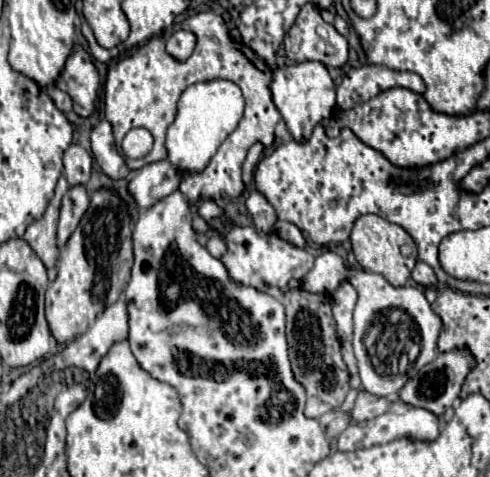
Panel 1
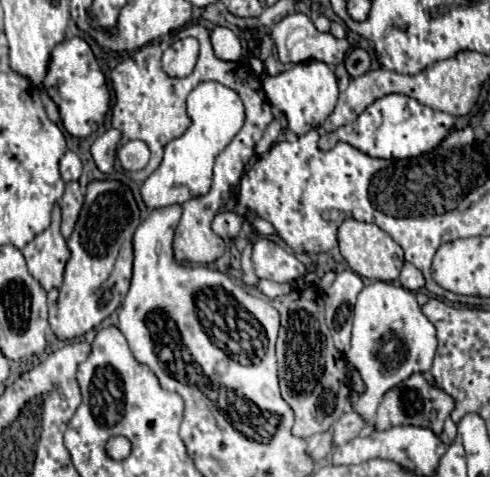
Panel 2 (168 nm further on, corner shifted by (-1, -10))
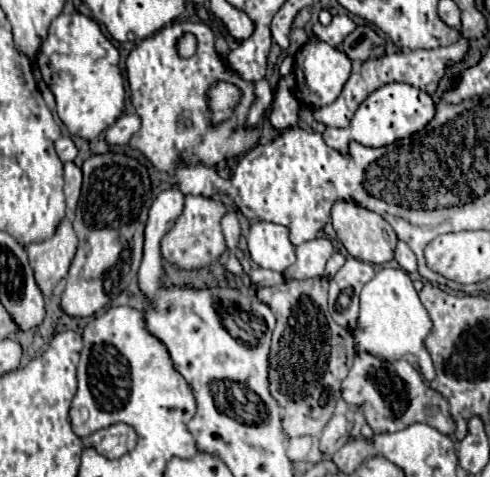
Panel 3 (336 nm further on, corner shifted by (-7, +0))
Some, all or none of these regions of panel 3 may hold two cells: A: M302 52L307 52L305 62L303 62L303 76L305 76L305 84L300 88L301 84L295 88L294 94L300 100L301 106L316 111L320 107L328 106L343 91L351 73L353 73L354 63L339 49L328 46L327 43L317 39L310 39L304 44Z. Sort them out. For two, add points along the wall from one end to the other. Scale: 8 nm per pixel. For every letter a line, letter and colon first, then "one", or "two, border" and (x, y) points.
A: one

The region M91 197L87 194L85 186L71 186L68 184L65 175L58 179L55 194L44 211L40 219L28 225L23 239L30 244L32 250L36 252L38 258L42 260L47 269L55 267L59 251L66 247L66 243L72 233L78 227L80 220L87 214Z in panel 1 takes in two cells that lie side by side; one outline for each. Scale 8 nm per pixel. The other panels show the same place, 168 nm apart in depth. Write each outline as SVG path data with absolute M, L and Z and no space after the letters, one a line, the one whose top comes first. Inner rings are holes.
M65 175L58 179L55 194L40 219L28 225L23 239L30 244L38 258L42 260L47 269L55 267L59 249L57 246L57 223L59 222L59 210L62 197L68 192L68 184Z
M71 186L62 197L57 223L57 246L59 251L66 247L80 220L87 214L91 197L85 186Z

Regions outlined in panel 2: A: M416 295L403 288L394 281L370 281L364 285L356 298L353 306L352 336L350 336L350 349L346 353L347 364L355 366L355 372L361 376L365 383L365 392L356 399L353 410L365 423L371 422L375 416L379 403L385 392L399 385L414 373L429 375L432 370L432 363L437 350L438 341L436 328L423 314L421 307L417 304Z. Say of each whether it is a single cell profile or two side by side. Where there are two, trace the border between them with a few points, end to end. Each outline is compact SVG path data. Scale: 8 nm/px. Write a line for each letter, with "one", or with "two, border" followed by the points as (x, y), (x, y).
A: one

